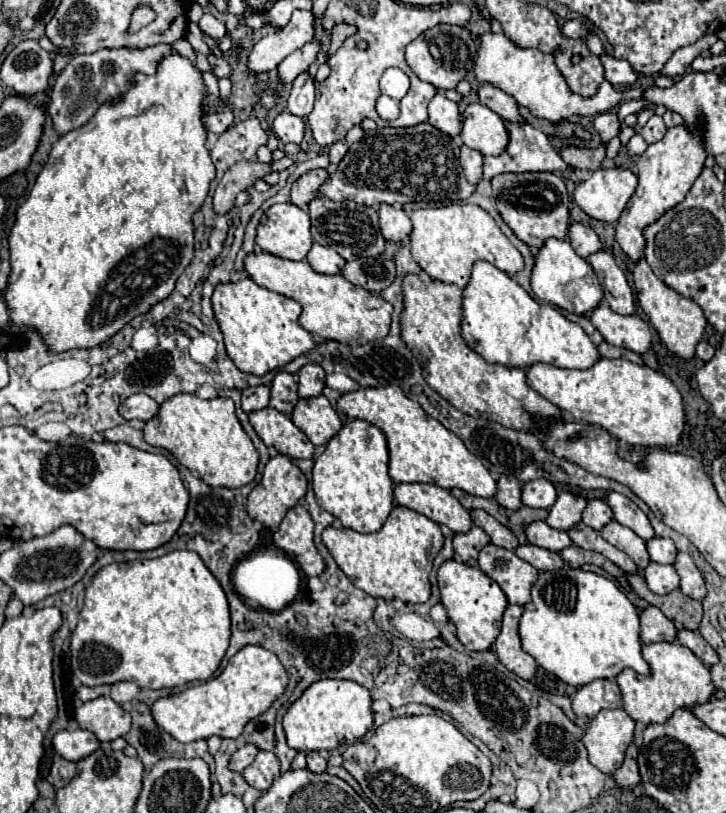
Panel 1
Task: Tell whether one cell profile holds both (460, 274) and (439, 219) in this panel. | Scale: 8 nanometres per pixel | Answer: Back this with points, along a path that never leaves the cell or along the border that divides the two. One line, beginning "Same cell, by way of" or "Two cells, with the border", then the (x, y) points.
Same cell, by way of (449, 246)

